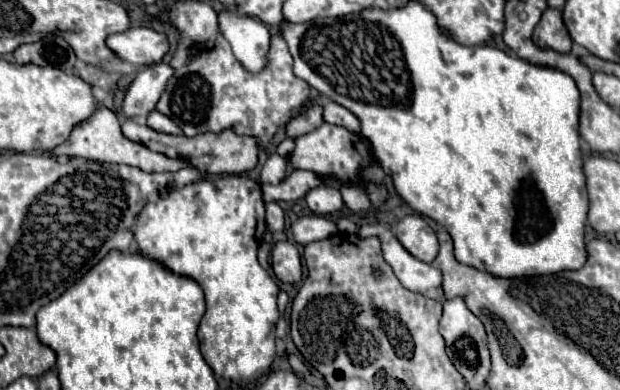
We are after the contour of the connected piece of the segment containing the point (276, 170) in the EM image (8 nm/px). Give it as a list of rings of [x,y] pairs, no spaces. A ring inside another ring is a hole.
[[[277,152],[271,154],[261,170],[261,182],[279,184],[285,178],[285,168],[287,168],[287,160],[283,156],[279,156]]]

